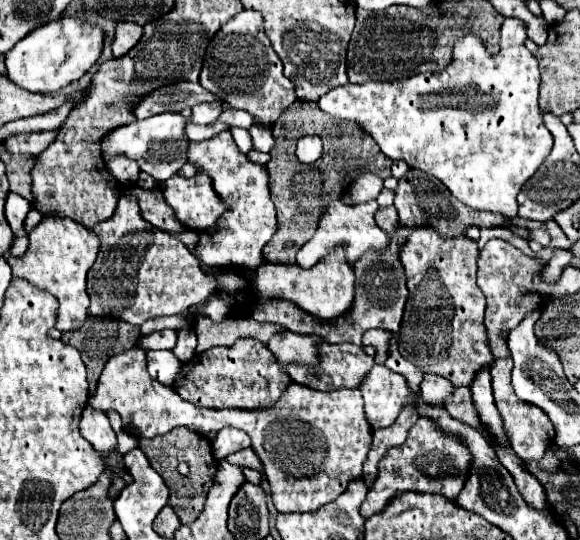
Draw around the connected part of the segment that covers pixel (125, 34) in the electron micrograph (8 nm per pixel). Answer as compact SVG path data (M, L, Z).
M118 22L116 24L116 34L112 40L112 54L114 56L124 56L124 52L128 52L128 48L132 48L132 44L136 44L136 40L140 40L142 36L142 26L132 24L132 22Z

